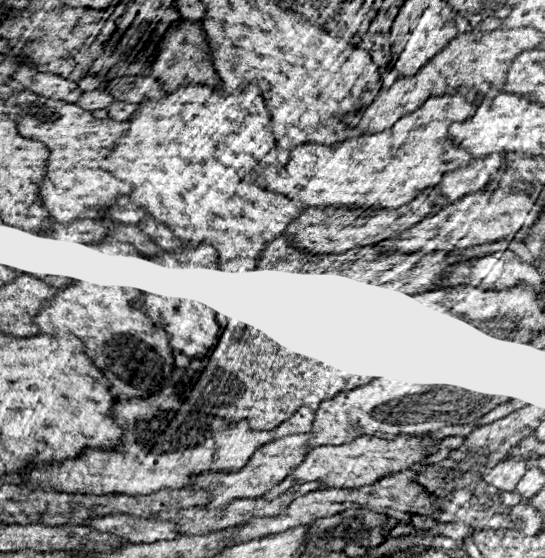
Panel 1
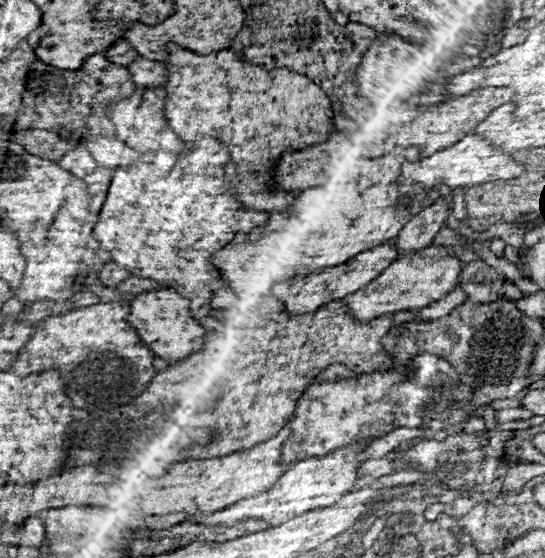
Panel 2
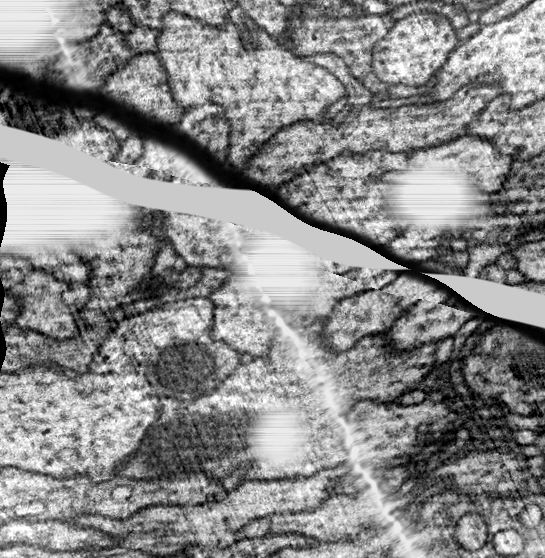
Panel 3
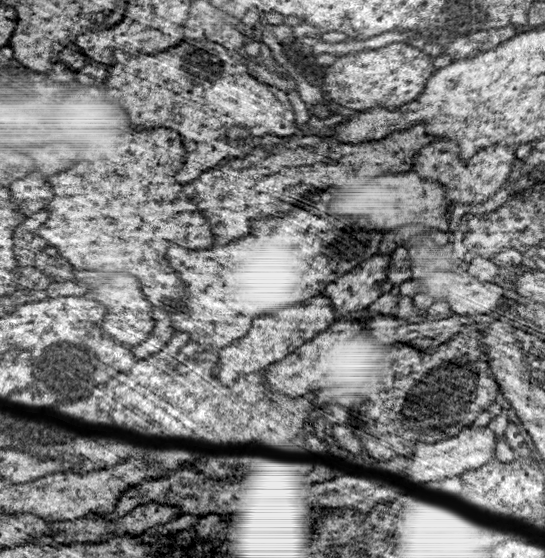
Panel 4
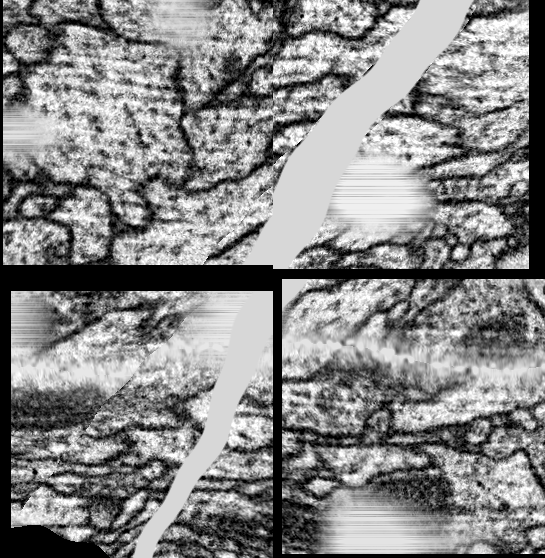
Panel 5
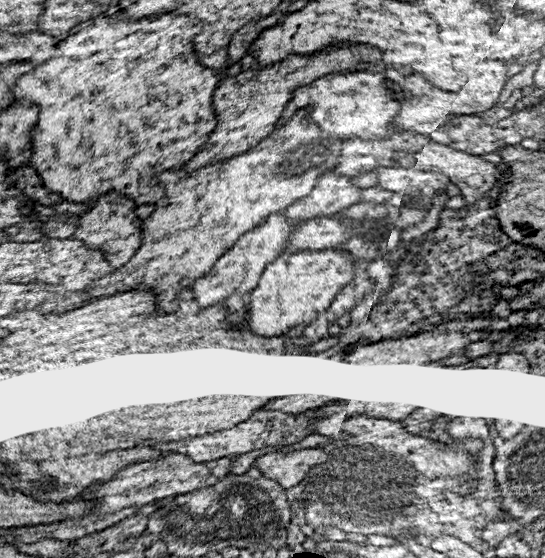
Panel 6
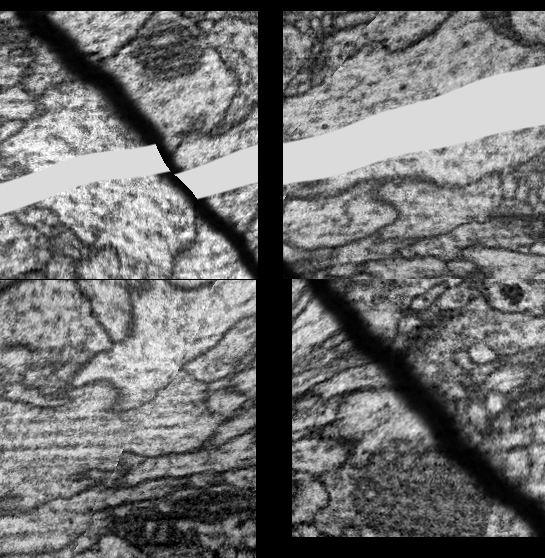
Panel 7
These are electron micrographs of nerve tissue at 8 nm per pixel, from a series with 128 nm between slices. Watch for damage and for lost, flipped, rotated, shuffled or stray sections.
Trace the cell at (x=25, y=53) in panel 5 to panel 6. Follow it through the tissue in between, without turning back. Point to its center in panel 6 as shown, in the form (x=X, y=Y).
(x=30, y=47)

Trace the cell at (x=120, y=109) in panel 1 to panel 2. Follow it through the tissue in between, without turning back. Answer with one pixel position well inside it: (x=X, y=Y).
(x=97, y=181)

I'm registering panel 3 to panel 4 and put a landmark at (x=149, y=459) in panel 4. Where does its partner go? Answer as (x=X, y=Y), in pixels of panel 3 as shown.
(x=246, y=492)

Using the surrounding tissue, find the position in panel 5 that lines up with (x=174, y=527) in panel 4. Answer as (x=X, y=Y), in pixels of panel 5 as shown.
(x=214, y=494)

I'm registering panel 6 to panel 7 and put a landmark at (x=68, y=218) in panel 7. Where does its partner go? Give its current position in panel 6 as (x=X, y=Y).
(x=48, y=180)

